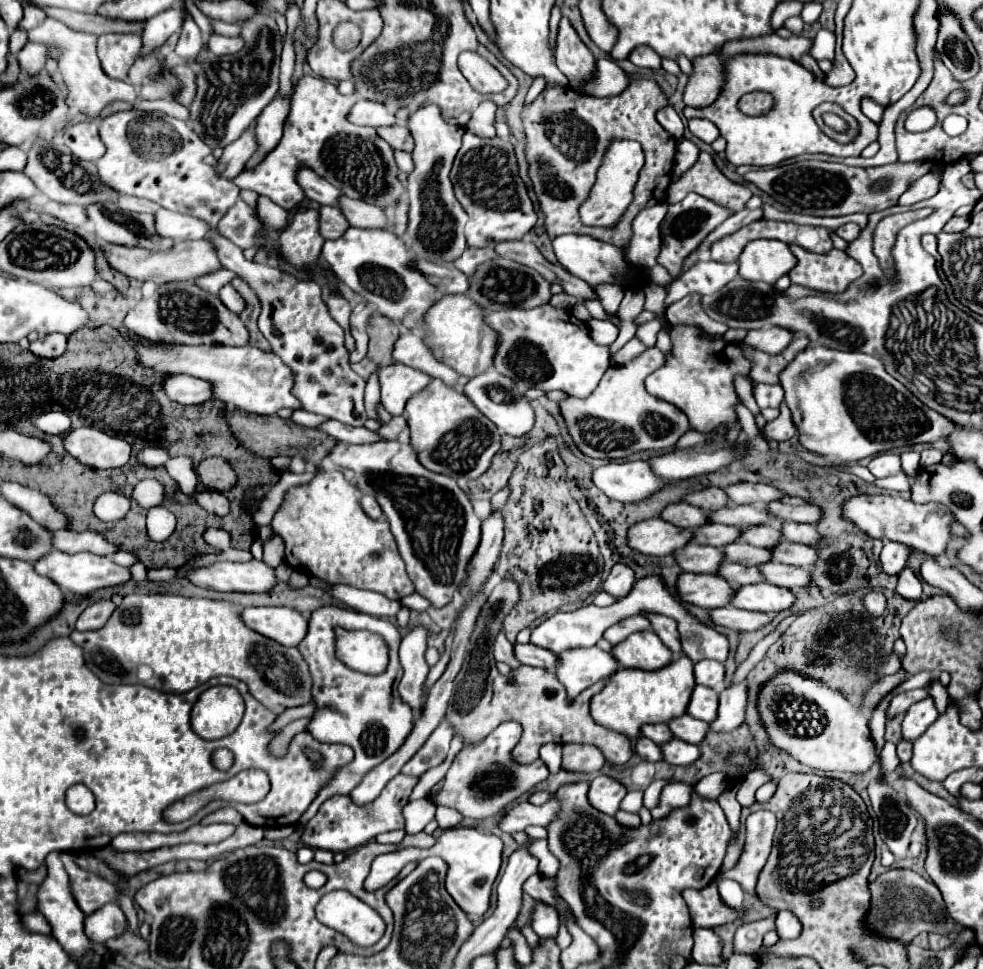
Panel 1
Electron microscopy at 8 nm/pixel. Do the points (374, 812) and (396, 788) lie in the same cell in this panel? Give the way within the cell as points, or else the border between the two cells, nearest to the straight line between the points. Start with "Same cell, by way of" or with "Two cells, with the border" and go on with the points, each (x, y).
Same cell, by way of (386, 801)

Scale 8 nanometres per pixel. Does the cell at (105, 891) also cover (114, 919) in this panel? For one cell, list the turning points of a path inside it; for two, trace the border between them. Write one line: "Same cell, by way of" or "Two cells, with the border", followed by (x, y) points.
Two cells, with the border (86, 916), (96, 912), (97, 909), (108, 904), (109, 901), (118, 901), (128, 919), (127, 928)

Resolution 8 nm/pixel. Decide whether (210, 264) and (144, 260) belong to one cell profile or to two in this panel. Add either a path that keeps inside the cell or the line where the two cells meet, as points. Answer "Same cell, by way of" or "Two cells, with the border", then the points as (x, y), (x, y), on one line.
Same cell, by way of (178, 263)

